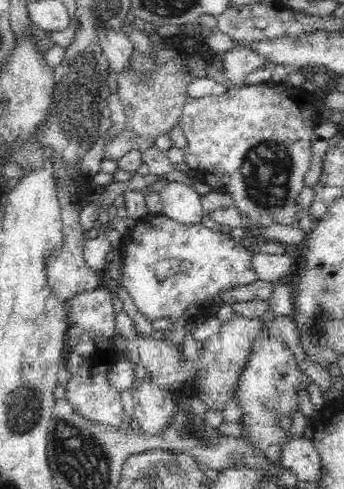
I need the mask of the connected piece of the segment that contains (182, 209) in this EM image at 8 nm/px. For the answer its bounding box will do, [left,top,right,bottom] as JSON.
[159,181,204,225]

